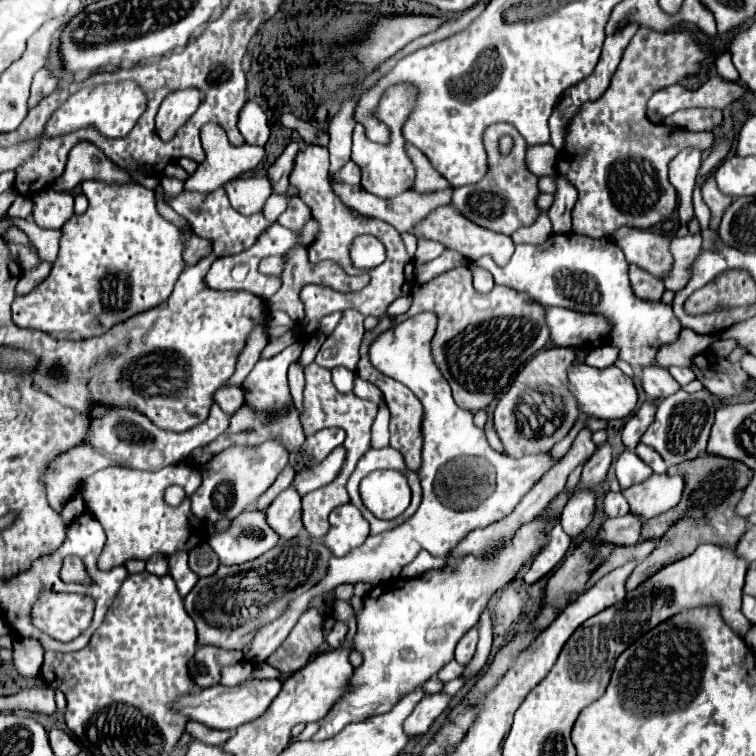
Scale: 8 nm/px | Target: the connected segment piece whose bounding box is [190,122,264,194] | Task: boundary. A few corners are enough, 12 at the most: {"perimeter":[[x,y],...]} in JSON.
{"perimeter":[[212,122],[201,128],[206,159],[190,190],[208,194],[252,170],[264,148],[232,146]]}

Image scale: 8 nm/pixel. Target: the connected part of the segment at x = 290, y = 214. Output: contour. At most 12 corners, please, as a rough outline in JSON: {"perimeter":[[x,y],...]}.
{"perimeter":[[296,197],[278,222],[300,230],[310,220],[310,210]]}

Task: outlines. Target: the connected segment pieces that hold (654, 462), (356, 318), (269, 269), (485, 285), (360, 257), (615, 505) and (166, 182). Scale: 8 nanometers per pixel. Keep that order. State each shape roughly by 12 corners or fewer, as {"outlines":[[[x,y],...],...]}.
{"outlines":[[[636,446],[636,454],[658,474],[666,472],[666,462],[656,450]],[[346,310],[314,362],[354,370],[364,316]],[[284,256],[260,260],[258,270],[266,276],[282,276]],[[468,264],[474,288],[478,292],[492,290],[494,278],[488,270]],[[370,234],[356,236],[350,258],[356,268],[384,262],[384,244]],[[608,492],[604,498],[606,516],[630,512],[622,492]],[[168,178],[160,180],[164,192],[176,196],[184,190],[184,180]]]}

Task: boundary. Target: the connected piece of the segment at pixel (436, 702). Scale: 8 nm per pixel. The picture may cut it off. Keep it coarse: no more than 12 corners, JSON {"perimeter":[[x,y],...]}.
{"perimeter":[[438,692],[422,698],[408,716],[410,736],[428,732],[448,710],[452,696]]}

